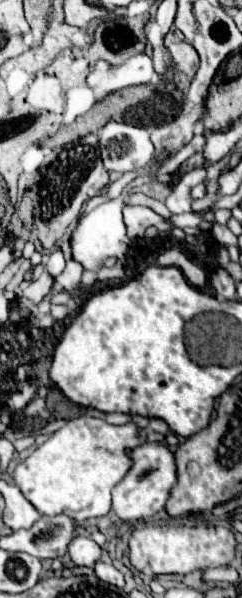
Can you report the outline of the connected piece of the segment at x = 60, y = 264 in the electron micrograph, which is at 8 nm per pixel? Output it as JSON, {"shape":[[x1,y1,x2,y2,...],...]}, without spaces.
{"shape":[[60,249,56,250,50,255,49,261,46,264,46,267,52,278,61,274,64,271,65,266,66,261]]}

